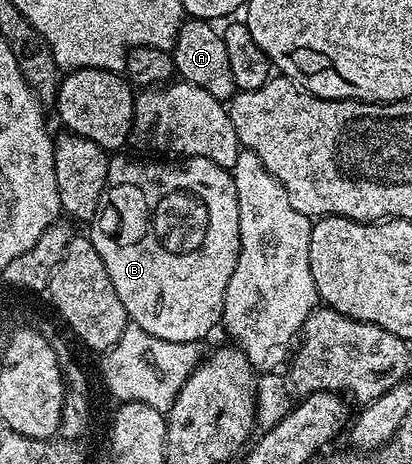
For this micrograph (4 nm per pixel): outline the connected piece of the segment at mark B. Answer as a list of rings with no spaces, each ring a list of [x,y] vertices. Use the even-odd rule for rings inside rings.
[[[122,155],[110,157],[107,183],[98,212],[88,225],[90,241],[96,247],[96,251],[100,251],[100,259],[104,259],[104,267],[108,267],[108,279],[112,279],[112,287],[116,287],[116,295],[120,295],[120,303],[124,303],[127,318],[135,326],[170,343],[201,342],[201,337],[206,337],[214,328],[219,328],[224,307],[224,291],[228,291],[228,279],[232,279],[232,271],[236,271],[240,255],[240,211],[236,183],[231,177],[231,170],[222,169],[204,158],[187,157],[179,160],[179,165],[157,165],[154,161],[130,161],[126,165],[125,159],[118,156]]]

